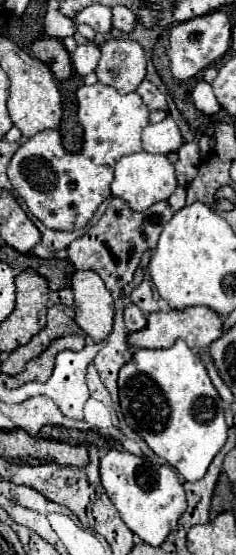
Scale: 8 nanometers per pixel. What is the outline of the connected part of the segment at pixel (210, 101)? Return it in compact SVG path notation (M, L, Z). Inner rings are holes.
M197 82L197 86L195 86L195 90L193 90L193 102L195 102L195 106L201 110L201 112L205 112L205 114L215 114L217 110L219 110L219 102L217 102L217 98L215 98L215 94L213 94L213 90L211 90L211 84L207 84L207 82Z

